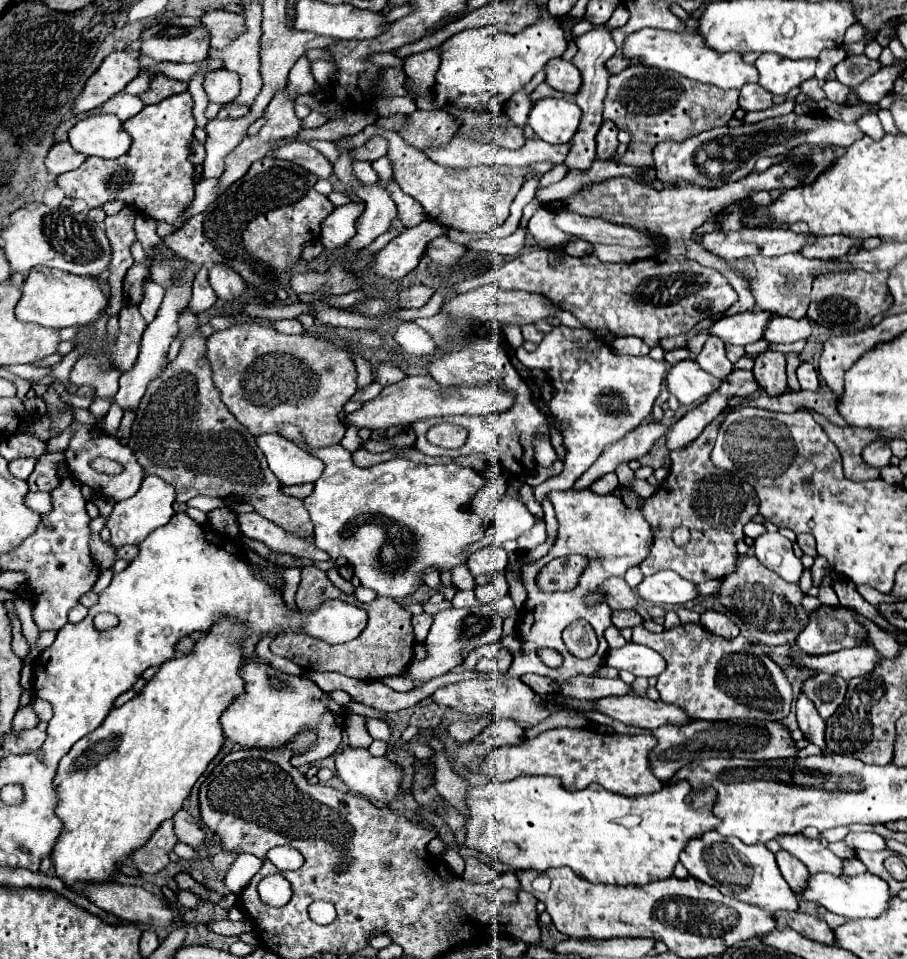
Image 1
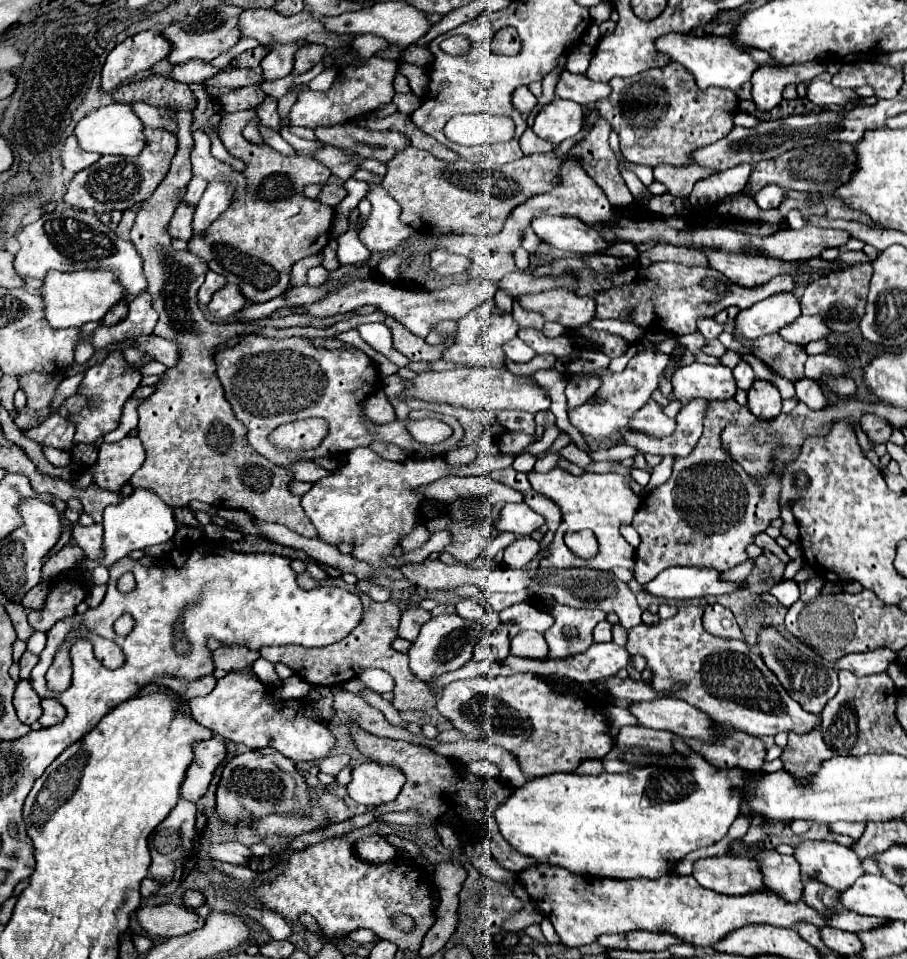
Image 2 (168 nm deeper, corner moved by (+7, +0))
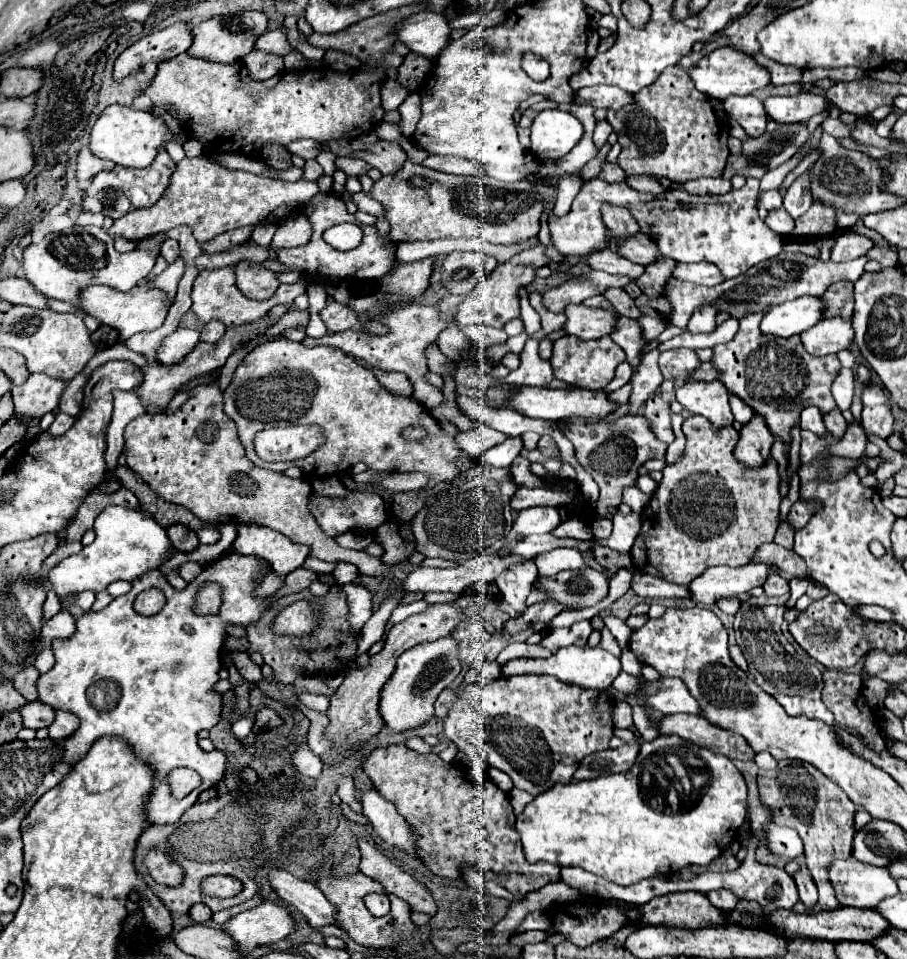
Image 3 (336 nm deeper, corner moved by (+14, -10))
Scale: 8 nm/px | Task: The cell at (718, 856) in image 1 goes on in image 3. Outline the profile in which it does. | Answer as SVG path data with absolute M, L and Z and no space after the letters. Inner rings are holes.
M712 890L712 892L706 894L706 898L708 898L716 908L720 908L720 910L724 910L724 912L734 910L734 906L740 902L738 896L732 894L730 890Z

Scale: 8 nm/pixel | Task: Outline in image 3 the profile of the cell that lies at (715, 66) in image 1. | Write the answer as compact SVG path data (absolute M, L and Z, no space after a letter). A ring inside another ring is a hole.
M734 48L712 50L710 54L702 56L700 62L690 66L688 74L690 74L692 82L696 84L696 88L702 94L710 94L712 98L718 98L718 100L726 100L728 96L734 96L734 94L736 96L746 96L746 94L752 94L754 90L764 88L764 86L770 84L768 70L758 66L752 60L752 56L746 56L746 54L742 54L740 50L734 50Z

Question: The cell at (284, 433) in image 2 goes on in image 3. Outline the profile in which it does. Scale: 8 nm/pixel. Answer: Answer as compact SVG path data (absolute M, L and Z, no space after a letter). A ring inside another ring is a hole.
M318 426L270 428L262 430L254 438L256 454L266 462L292 462L306 458L322 446L322 442L324 434Z

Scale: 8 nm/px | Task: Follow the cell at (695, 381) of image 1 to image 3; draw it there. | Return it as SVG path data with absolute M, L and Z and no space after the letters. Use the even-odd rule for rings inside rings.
M688 380L676 388L676 400L688 412L708 418L714 426L728 426L734 422L734 416L728 406L728 390L718 380Z

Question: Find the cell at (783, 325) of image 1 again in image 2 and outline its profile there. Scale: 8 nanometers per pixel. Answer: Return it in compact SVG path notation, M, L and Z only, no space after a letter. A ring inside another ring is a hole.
M801 316L789 328L781 330L781 336L793 344L807 344L811 340L821 340L831 334L829 324L823 316Z

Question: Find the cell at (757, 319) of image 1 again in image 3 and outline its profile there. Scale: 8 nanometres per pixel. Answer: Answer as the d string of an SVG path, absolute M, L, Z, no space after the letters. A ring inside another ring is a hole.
M802 296L792 302L770 306L760 322L760 330L766 336L790 338L802 334L822 318L824 304L816 296Z

